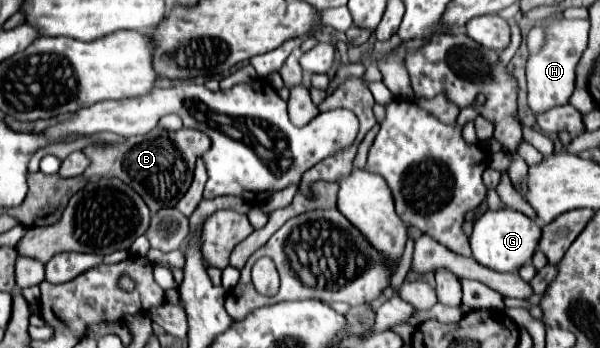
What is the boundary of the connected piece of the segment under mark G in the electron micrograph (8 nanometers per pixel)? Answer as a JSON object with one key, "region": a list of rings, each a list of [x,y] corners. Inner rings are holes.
{"region":[[[507,207],[501,211],[485,211],[475,221],[471,235],[471,251],[481,265],[501,273],[511,273],[519,271],[527,261],[531,261],[539,239],[541,239],[541,227],[523,213]]]}

